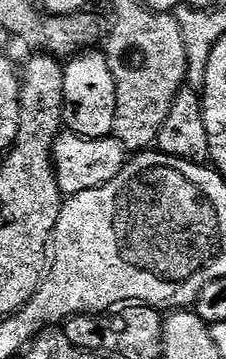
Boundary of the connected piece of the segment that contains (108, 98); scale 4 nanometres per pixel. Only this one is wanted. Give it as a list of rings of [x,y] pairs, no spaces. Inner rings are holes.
[[[83,51],[73,57],[64,68],[62,123],[69,131],[75,132],[78,136],[104,138],[113,133],[115,122],[116,82],[112,78],[112,70],[108,70],[106,65],[105,51]]]

